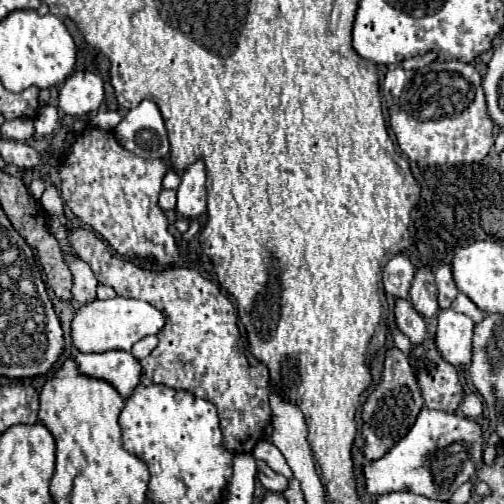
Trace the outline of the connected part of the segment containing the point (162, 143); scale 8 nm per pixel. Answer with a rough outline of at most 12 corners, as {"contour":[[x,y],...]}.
{"contour":[[150,99],[116,125],[122,147],[140,157],[170,153],[160,109]]}

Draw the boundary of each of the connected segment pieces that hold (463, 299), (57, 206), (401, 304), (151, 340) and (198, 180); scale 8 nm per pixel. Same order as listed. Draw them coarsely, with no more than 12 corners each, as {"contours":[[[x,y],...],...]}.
{"contours":[[[460,293],[452,309],[468,315],[474,323],[484,319],[482,311]],[[54,185],[46,187],[40,203],[46,211],[64,213]],[[396,299],[394,319],[412,343],[426,339],[424,317],[408,299]],[[150,335],[132,347],[136,359],[144,359],[158,345],[158,337]],[[192,163],[178,187],[176,211],[206,213],[206,167]]]}

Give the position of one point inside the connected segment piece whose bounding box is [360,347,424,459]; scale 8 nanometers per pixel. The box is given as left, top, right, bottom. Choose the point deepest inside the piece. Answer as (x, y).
(390, 410)

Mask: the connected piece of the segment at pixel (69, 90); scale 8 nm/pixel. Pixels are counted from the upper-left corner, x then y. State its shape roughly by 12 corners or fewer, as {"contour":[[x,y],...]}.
{"contour":[[74,71],[58,105],[66,115],[86,117],[104,103],[104,81]]}

